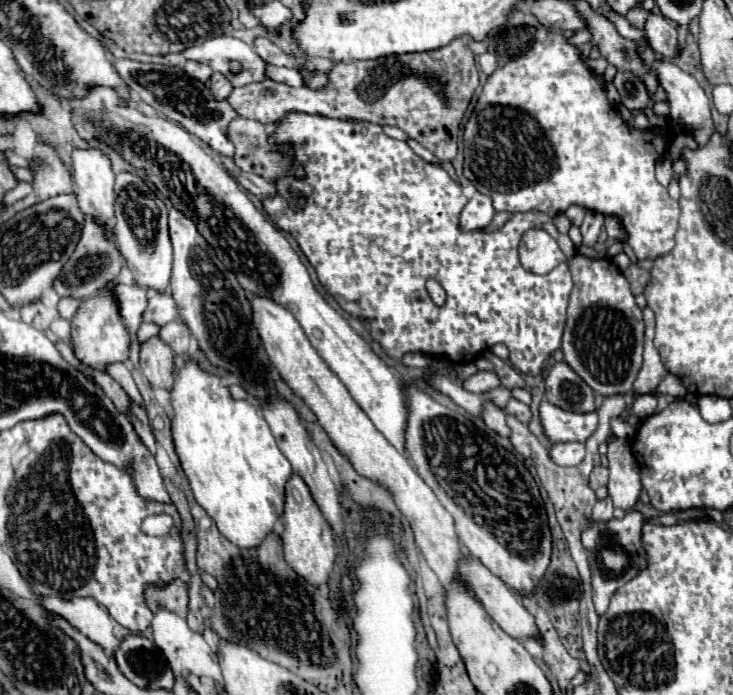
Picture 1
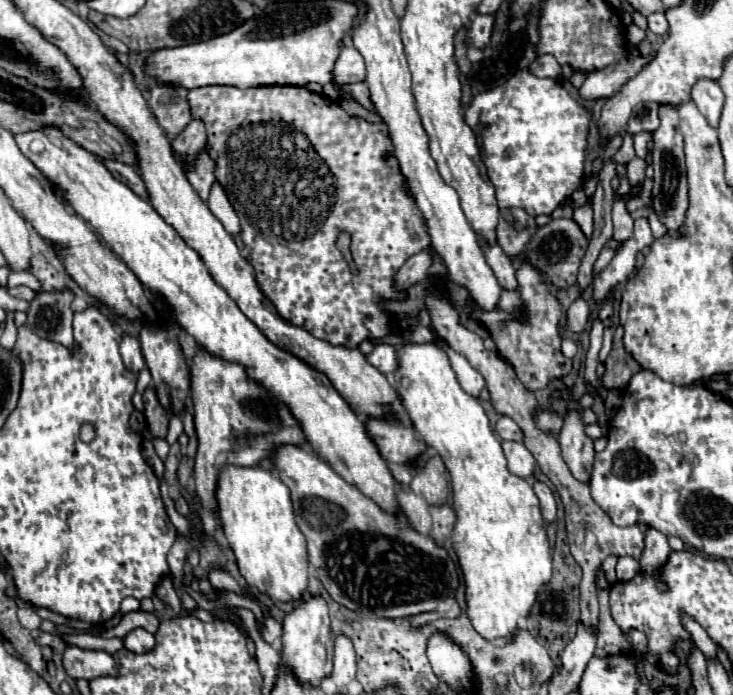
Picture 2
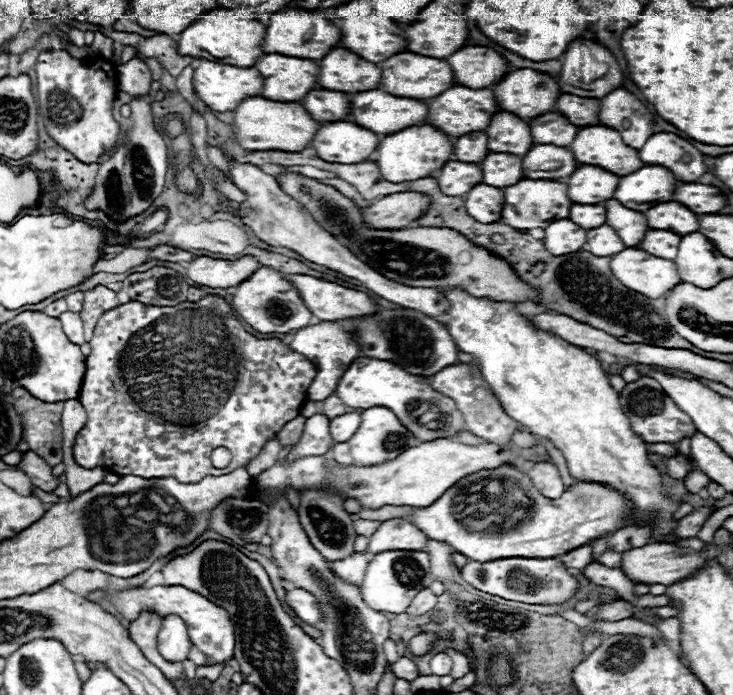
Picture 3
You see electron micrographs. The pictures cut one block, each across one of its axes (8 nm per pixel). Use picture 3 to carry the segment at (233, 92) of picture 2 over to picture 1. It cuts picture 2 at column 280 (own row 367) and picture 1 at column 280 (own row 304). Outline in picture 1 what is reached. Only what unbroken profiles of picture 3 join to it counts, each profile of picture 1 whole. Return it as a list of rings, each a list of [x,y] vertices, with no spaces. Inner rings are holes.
[[[288,112],[282,116],[282,120],[272,128],[270,132],[270,138],[268,142],[278,148],[282,144],[290,146],[294,150],[294,158],[302,164],[306,176],[304,180],[298,180],[294,174],[288,174],[288,176],[282,176],[274,182],[276,186],[276,194],[274,196],[266,196],[262,198],[262,206],[266,210],[266,214],[270,216],[270,220],[284,232],[290,232],[300,250],[304,252],[304,256],[308,258],[308,262],[314,266],[316,274],[318,274],[318,280],[320,284],[326,288],[326,292],[338,302],[338,306],[354,316],[354,318],[360,318],[360,320],[366,320],[368,326],[370,326],[370,334],[372,338],[382,346],[382,350],[394,358],[394,360],[400,360],[404,354],[408,352],[422,352],[426,356],[434,356],[438,360],[448,360],[450,364],[466,364],[466,362],[472,362],[476,360],[476,356],[480,356],[484,350],[488,350],[490,346],[494,346],[496,342],[502,342],[508,346],[510,350],[510,362],[512,366],[516,366],[522,374],[528,374],[528,376],[536,376],[540,374],[544,362],[554,354],[554,350],[560,348],[560,340],[562,340],[562,330],[564,330],[564,324],[566,324],[566,306],[568,306],[568,294],[572,290],[572,278],[570,278],[570,268],[568,268],[568,262],[562,262],[558,264],[552,272],[548,272],[546,276],[538,276],[538,274],[532,274],[532,272],[526,272],[522,266],[520,266],[520,260],[518,260],[518,242],[520,242],[520,236],[530,230],[530,228],[542,228],[546,230],[560,246],[560,250],[564,252],[566,260],[574,258],[576,256],[576,248],[570,240],[568,234],[560,234],[552,222],[552,218],[548,214],[540,214],[540,212],[524,212],[524,214],[514,214],[500,230],[488,234],[488,232],[482,232],[482,230],[476,230],[476,232],[464,232],[460,230],[458,226],[458,216],[460,216],[460,210],[464,208],[464,204],[468,202],[468,198],[462,194],[462,186],[458,182],[454,182],[446,170],[442,170],[440,166],[434,166],[426,160],[422,160],[420,156],[416,156],[412,152],[412,148],[406,144],[406,142],[400,142],[400,140],[394,140],[390,136],[386,136],[382,132],[382,126],[378,124],[372,124],[372,122],[366,122],[366,120],[354,120],[354,118],[330,118],[330,116],[318,116],[318,114],[304,114],[304,112]],[[428,278],[434,278],[440,282],[440,286],[446,290],[448,294],[448,300],[442,304],[442,306],[436,306],[426,290],[426,280]]]

